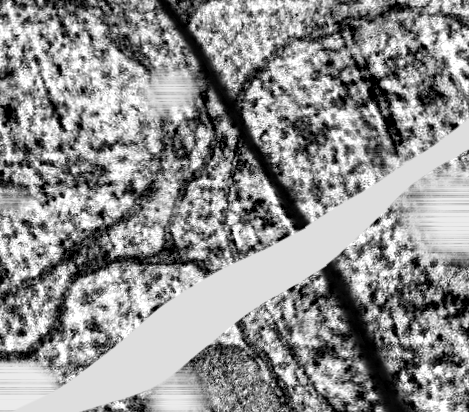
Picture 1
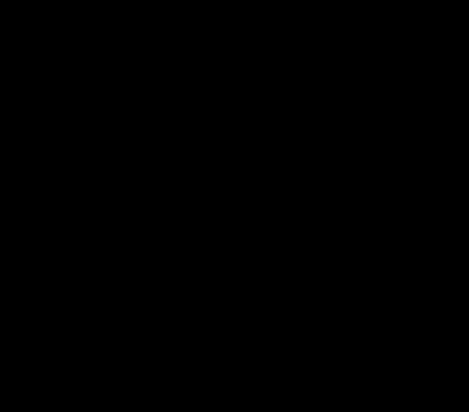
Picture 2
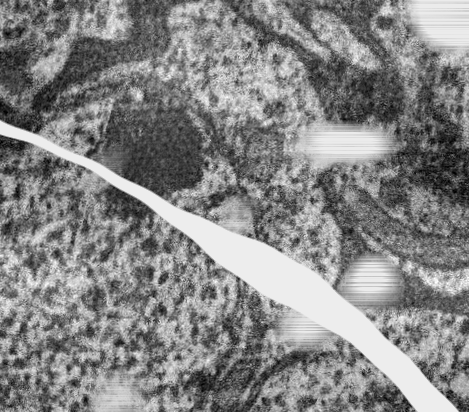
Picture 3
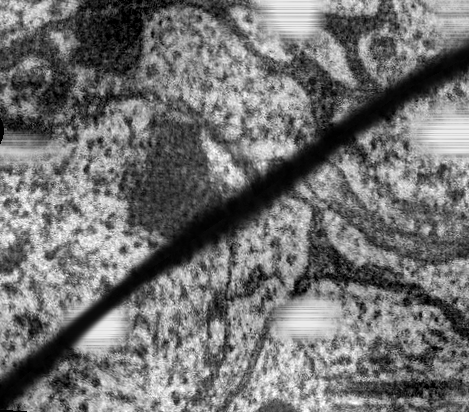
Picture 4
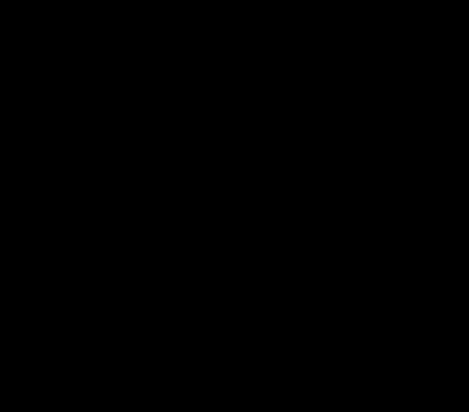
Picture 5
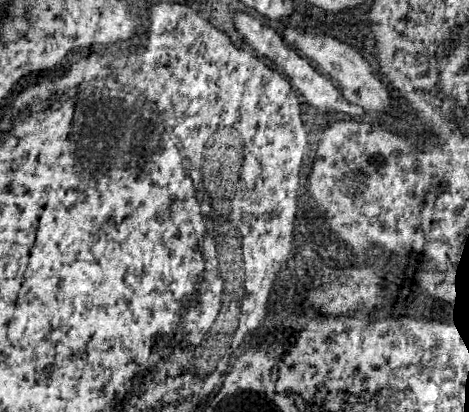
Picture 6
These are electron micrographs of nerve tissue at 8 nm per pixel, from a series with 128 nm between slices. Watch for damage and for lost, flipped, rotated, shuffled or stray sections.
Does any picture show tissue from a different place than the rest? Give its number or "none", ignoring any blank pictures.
none

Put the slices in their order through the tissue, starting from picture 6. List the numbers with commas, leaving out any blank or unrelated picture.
6, 3, 4, 1

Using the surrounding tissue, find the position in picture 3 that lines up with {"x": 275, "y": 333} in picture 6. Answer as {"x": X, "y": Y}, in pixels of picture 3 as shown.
{"x": 304, "y": 362}

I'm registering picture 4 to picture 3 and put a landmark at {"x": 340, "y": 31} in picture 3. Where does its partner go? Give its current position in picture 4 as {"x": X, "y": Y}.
{"x": 349, "y": 72}

